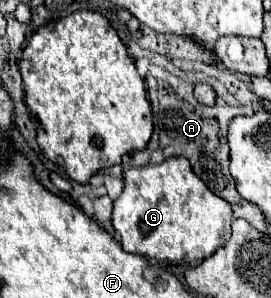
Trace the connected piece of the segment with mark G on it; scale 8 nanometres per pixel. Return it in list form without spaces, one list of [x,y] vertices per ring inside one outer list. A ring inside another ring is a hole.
[[[170,157],[158,165],[150,163],[128,169],[124,173],[124,191],[114,201],[112,211],[112,225],[120,235],[124,251],[142,255],[146,259],[170,261],[170,263],[196,263],[214,255],[214,251],[218,247],[224,247],[230,239],[230,221],[232,221],[232,209],[228,201],[214,195],[204,185],[204,181],[198,179],[186,157]]]

